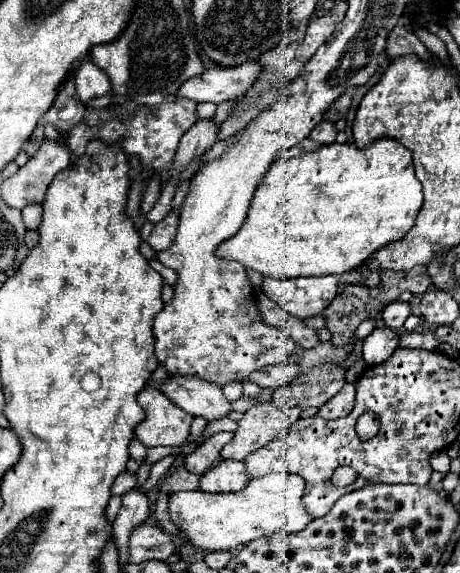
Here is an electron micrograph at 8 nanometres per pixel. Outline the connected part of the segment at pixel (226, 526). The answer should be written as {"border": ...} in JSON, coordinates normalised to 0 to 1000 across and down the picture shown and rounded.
{"border":[[[583,827],[548,834],[530,855],[504,862],[452,862],[439,855],[383,859],[370,869],[370,904],[391,925],[400,925],[396,932],[439,960],[513,960],[552,939],[596,928],[652,928],[678,911],[683,904],[657,880],[661,852],[661,834],[648,827]]]}

